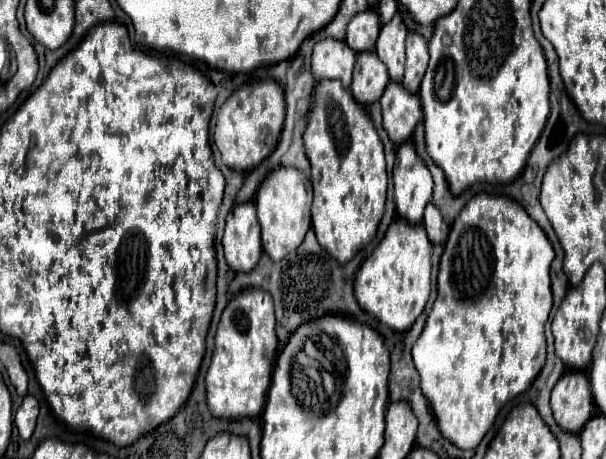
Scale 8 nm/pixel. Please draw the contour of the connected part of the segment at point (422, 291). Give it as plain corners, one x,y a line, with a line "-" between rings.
394,220
378,248
362,262
356,274
354,296
358,304
388,328
396,332
410,330
430,296
430,254
432,244
422,224

